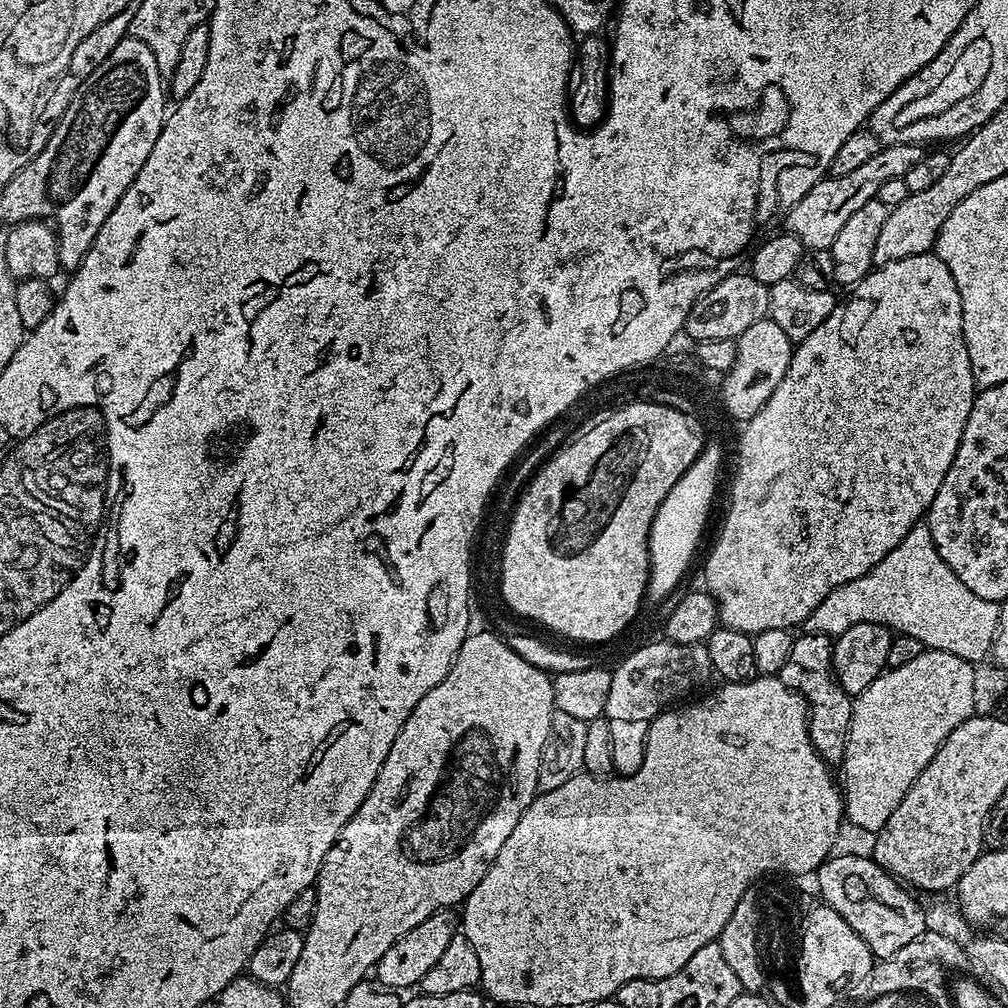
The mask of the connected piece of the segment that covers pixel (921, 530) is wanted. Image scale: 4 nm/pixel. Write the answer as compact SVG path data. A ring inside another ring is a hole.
M921 522L915 524L910 534L906 534L906 538L902 538L902 542L898 542L898 546L894 546L894 550L890 550L890 554L886 554L886 558L882 558L882 562L878 562L878 566L871 568L862 578L854 578L854 582L846 582L838 590L830 590L830 594L818 602L810 618L804 620L802 628L804 632L835 638L846 634L850 626L858 626L862 622L881 624L893 633L918 638L925 649L946 650L946 654L958 654L958 658L963 660L979 662L983 656L985 659L991 653L992 640L1000 624L999 613L997 601L978 598L974 590L966 590L966 586L962 586L958 574L954 574L954 570L942 562L934 540L930 538L927 523Z

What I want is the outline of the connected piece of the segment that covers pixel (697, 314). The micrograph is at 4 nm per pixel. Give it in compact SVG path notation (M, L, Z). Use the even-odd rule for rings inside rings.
M747 271L735 272L719 280L706 295L700 296L698 302L694 302L688 320L684 323L684 332L692 339L692 342L737 341L743 332L750 330L750 326L754 326L754 322L767 317L769 285L758 282Z

